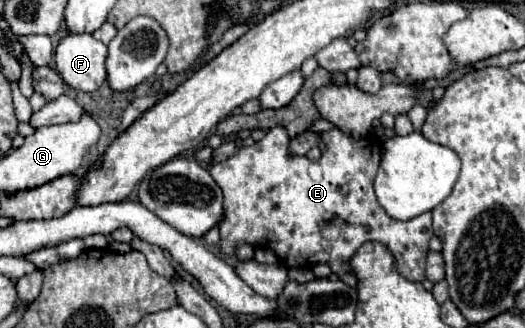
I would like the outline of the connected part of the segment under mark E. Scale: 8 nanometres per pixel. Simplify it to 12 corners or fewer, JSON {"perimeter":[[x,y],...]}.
{"perimeter":[[285,127],[209,169],[221,251],[325,263],[355,287],[363,243],[423,281],[431,213],[395,221],[373,181],[381,141]]}

